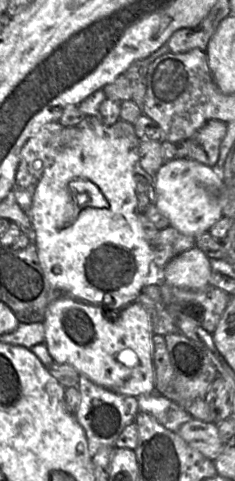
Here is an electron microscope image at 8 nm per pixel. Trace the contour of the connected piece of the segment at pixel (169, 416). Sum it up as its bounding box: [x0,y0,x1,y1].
[137,392,193,432]

